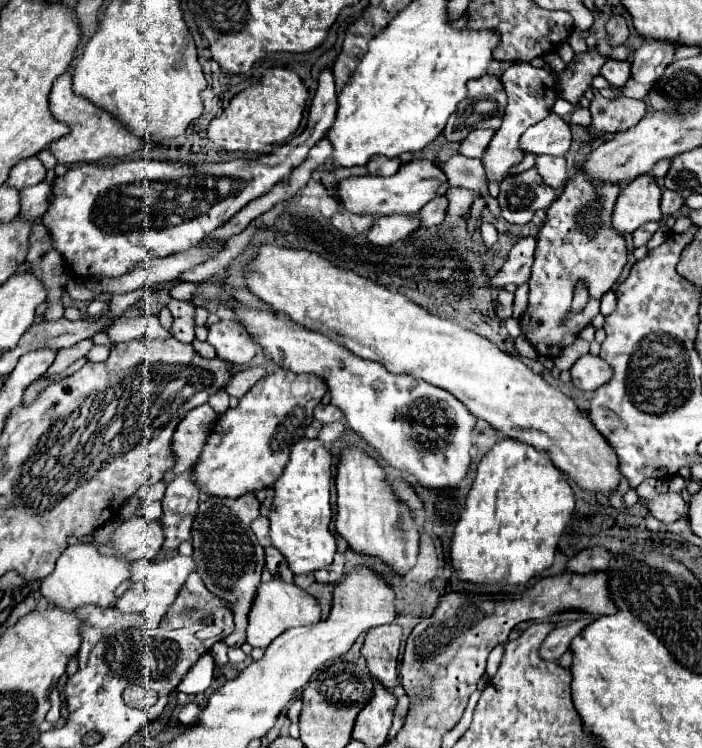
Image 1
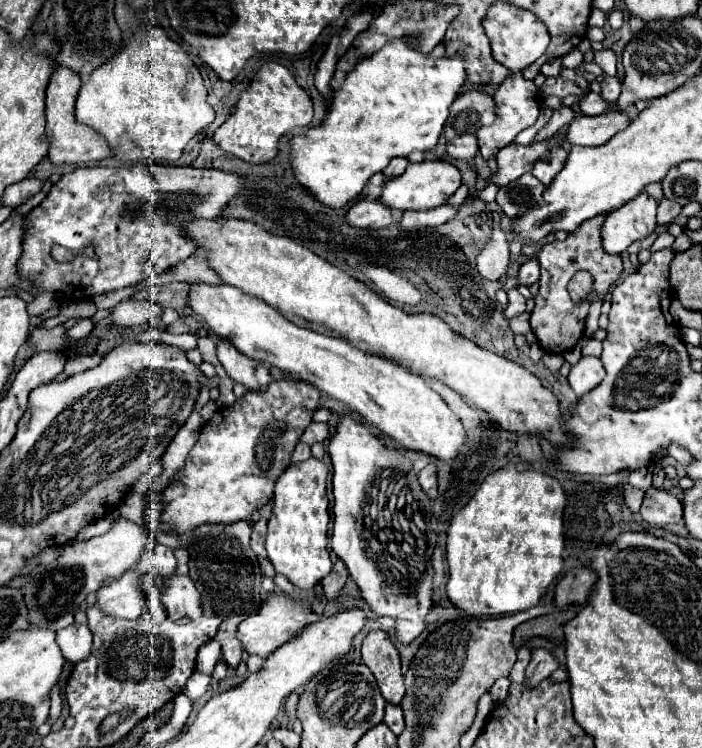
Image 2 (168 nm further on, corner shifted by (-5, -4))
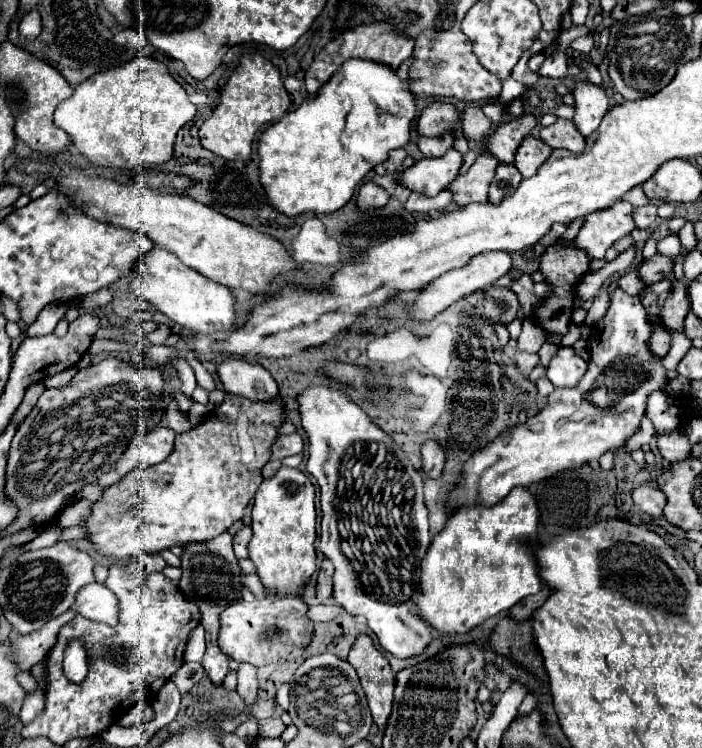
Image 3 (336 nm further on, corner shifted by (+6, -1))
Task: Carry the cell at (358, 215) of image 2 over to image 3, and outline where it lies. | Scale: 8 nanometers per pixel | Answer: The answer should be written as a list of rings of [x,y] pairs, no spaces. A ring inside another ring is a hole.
[[[367,180],[367,182],[361,186],[359,196],[357,196],[359,206],[365,208],[365,210],[367,210],[367,208],[381,208],[381,206],[387,204],[387,200],[389,200],[389,194],[387,194],[381,186],[377,186],[375,182],[371,182],[371,180]]]

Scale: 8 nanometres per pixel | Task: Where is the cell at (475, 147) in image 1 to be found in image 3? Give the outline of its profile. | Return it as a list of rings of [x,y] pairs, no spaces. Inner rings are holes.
[[[451,132],[443,134],[443,136],[437,136],[437,138],[419,138],[419,142],[417,142],[417,148],[421,150],[421,154],[425,158],[439,158],[451,146],[453,146],[453,134]]]

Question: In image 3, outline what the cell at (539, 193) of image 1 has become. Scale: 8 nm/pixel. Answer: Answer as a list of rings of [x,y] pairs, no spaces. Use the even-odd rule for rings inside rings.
[[[499,164],[495,168],[495,176],[493,182],[489,186],[489,202],[491,204],[499,204],[499,200],[505,194],[511,194],[517,190],[517,184],[521,182],[521,174],[517,172],[517,168],[513,164]]]

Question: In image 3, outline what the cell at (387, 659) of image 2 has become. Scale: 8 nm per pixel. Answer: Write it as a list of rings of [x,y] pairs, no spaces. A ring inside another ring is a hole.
[[[361,634],[355,640],[347,662],[357,670],[363,692],[367,696],[367,704],[373,714],[373,722],[377,724],[379,730],[385,730],[389,712],[393,708],[393,688],[395,688],[395,676],[391,672],[387,658],[375,648],[369,636]]]

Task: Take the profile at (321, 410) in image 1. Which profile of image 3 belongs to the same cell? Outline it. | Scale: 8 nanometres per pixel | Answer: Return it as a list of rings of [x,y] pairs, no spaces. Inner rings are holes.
[[[293,432],[293,434],[287,434],[287,436],[279,436],[271,448],[271,460],[283,460],[287,456],[293,456],[293,454],[301,454],[303,452],[303,438]]]

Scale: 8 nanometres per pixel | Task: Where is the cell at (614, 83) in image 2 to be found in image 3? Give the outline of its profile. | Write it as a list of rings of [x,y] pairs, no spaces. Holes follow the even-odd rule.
[[[577,82],[573,90],[575,90],[573,124],[583,136],[589,136],[599,128],[605,112],[609,110],[609,98],[603,88],[593,86],[591,82]]]

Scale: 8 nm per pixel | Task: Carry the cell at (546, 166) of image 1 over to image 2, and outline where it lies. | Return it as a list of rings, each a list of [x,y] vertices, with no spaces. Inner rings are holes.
[[[562,147],[554,149],[548,159],[542,159],[542,161],[538,161],[538,163],[534,165],[532,175],[534,175],[536,179],[540,179],[544,185],[552,183],[552,177],[556,177],[556,175],[560,173],[560,167],[564,167],[564,159],[566,159],[566,157],[568,157],[566,149],[562,149]]]

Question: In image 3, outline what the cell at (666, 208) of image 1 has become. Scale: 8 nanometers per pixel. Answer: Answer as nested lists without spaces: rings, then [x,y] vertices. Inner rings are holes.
[[[647,204],[641,208],[633,208],[633,222],[637,228],[649,228],[657,220],[657,206]]]

